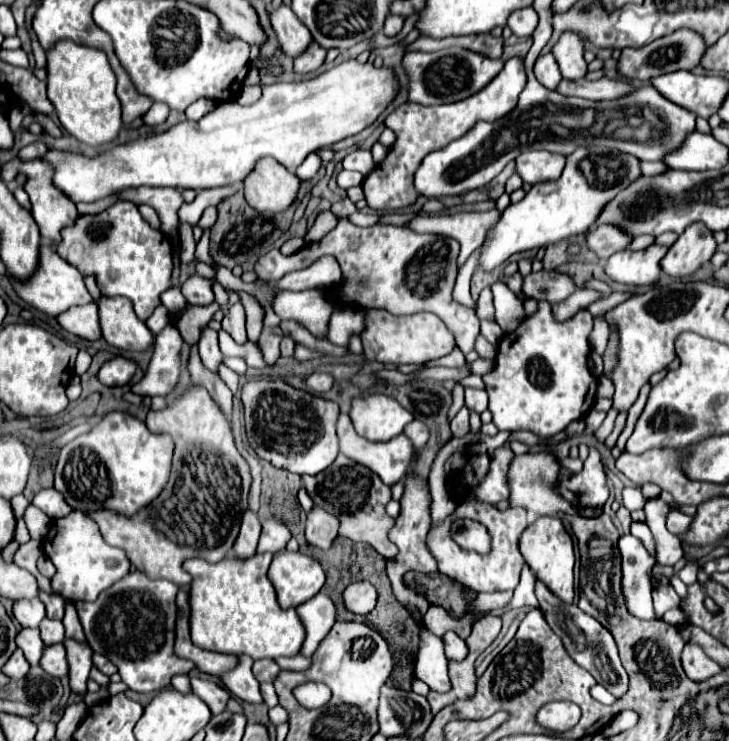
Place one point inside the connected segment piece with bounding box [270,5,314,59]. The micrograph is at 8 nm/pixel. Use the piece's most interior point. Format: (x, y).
(294, 38)

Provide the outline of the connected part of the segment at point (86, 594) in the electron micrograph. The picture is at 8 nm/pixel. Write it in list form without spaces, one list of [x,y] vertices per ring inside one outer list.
[[[72,511],[70,515],[56,519],[42,541],[42,549],[56,567],[52,587],[64,597],[70,597],[70,601],[94,601],[102,589],[114,585],[114,581],[122,579],[130,569],[126,553],[120,547],[108,545],[98,523],[82,511]]]

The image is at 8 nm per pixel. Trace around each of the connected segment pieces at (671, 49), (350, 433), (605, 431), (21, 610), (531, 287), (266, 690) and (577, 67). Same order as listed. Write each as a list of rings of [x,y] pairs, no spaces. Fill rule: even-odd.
[[[678,29],[666,37],[660,37],[656,41],[652,41],[650,45],[644,47],[628,47],[622,49],[620,61],[618,61],[618,71],[630,79],[640,79],[640,81],[648,81],[650,77],[658,77],[664,73],[672,73],[672,71],[692,71],[700,67],[700,61],[706,53],[708,45],[704,43],[704,37],[700,33],[696,33],[694,29]]]
[[[342,413],[338,419],[338,437],[340,437],[340,453],[352,457],[354,461],[358,461],[360,465],[366,465],[368,469],[372,469],[388,487],[396,485],[398,481],[404,481],[408,477],[408,473],[412,471],[412,467],[416,465],[420,453],[418,449],[412,445],[412,441],[404,435],[404,437],[394,437],[394,441],[388,443],[372,443],[366,441],[364,437],[360,437],[352,425],[350,415]]]
[[[610,409],[607,412],[605,420],[594,434],[594,437],[597,439],[597,441],[604,442],[605,439],[611,434],[617,416],[618,413],[615,409]]]
[[[40,599],[34,601],[14,601],[14,615],[22,627],[36,629],[40,621],[46,617],[44,605]]]
[[[558,271],[530,273],[522,285],[522,291],[526,293],[526,297],[532,297],[536,301],[548,301],[548,303],[562,303],[576,289],[578,287],[576,287],[574,279],[570,275],[564,275]]]
[[[260,683],[260,693],[264,697],[264,703],[268,707],[276,707],[278,705],[278,695],[276,695],[276,689],[272,683]]]
[[[564,33],[558,41],[558,45],[554,45],[552,53],[560,65],[562,77],[570,79],[570,81],[578,81],[584,79],[588,73],[588,65],[582,57],[582,41],[578,41],[578,37],[574,37],[574,33]]]

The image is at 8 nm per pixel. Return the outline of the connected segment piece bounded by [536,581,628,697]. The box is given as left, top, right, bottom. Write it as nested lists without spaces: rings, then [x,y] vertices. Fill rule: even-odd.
[[[536,581],[536,597],[540,601],[540,611],[542,611],[544,619],[548,621],[552,631],[562,639],[568,655],[580,667],[584,667],[588,673],[592,673],[592,677],[600,685],[604,685],[612,695],[622,697],[628,691],[628,673],[622,667],[622,661],[618,657],[618,647],[616,647],[612,633],[606,627],[602,627],[594,617],[580,611],[576,605],[562,605],[562,601],[558,601],[540,581]]]

